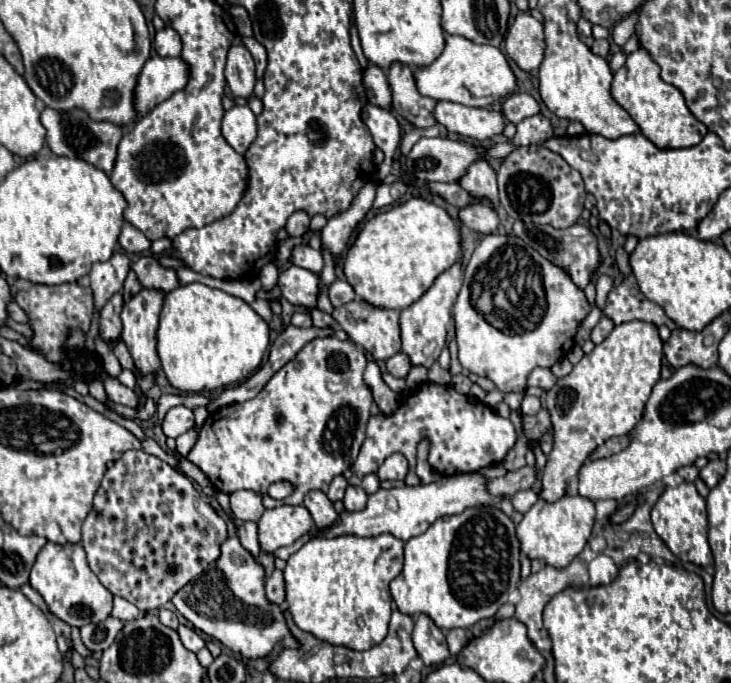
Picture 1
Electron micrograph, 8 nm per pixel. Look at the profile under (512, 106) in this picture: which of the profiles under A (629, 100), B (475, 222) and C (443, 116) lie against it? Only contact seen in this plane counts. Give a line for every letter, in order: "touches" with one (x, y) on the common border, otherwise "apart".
A: apart
B: apart
C: touches (504, 112)

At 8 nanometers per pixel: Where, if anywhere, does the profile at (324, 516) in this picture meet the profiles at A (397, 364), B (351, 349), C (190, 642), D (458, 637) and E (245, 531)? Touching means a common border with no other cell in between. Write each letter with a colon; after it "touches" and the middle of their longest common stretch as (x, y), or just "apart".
A: apart
B: touches (313, 490)
C: apart
D: apart
E: apart

